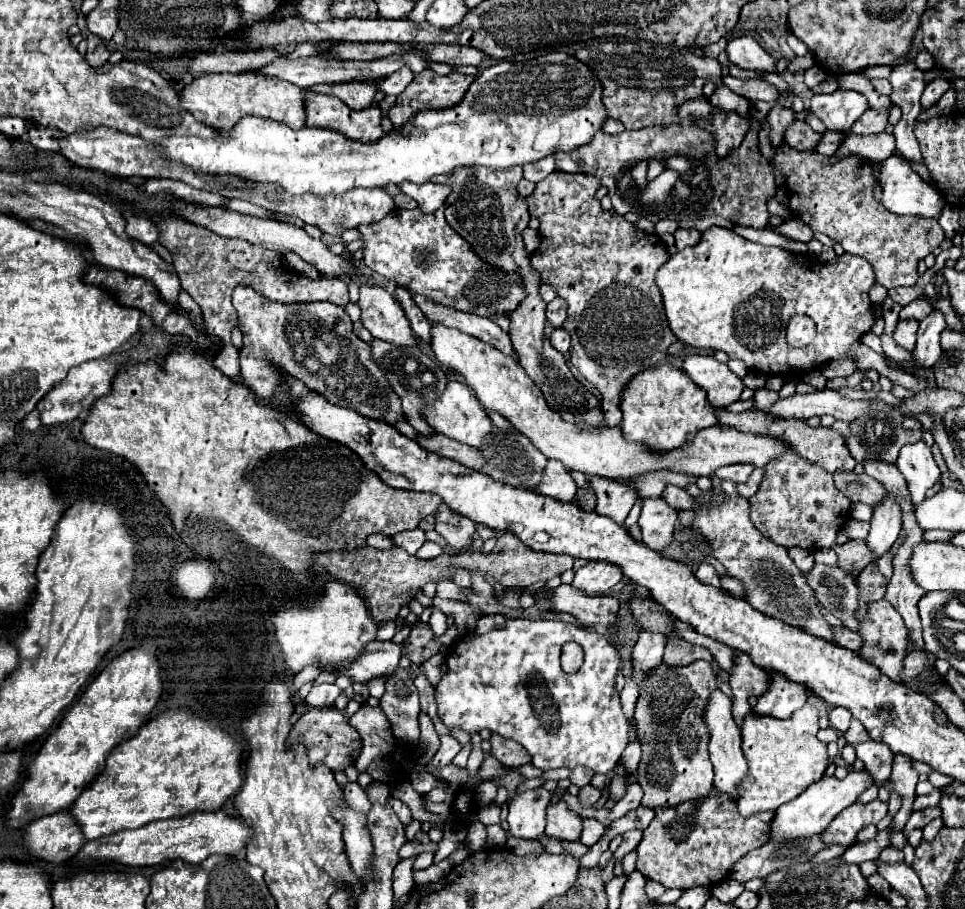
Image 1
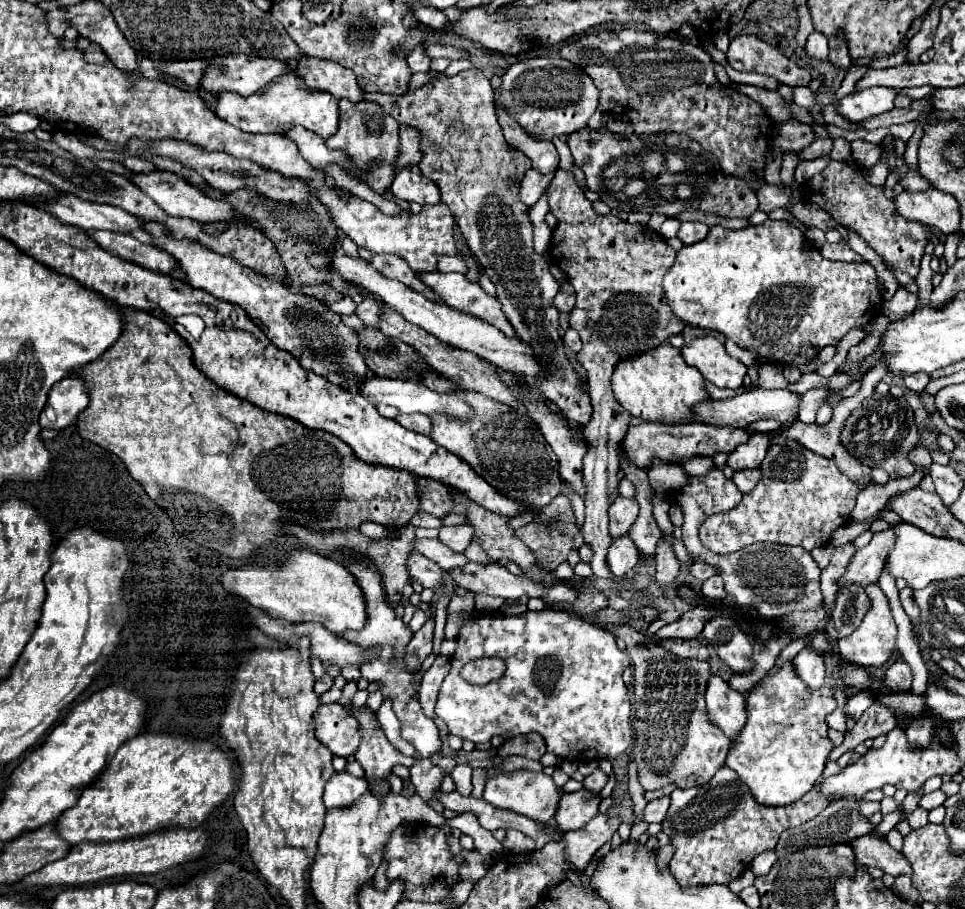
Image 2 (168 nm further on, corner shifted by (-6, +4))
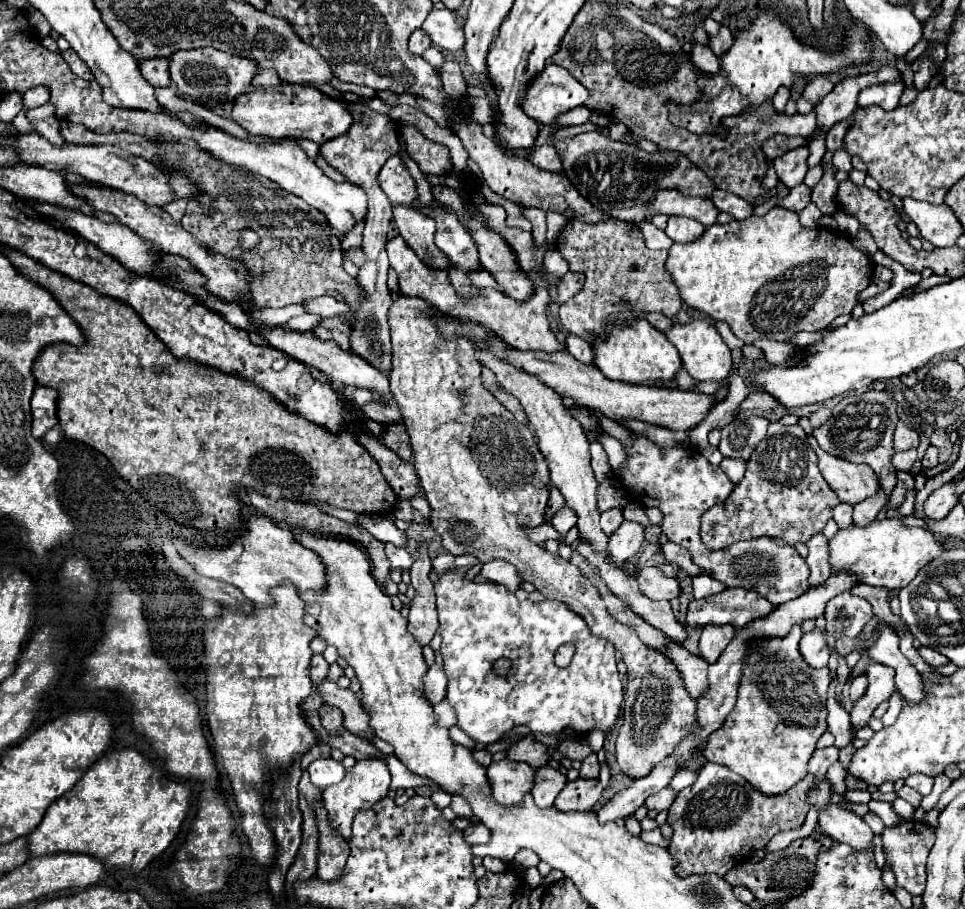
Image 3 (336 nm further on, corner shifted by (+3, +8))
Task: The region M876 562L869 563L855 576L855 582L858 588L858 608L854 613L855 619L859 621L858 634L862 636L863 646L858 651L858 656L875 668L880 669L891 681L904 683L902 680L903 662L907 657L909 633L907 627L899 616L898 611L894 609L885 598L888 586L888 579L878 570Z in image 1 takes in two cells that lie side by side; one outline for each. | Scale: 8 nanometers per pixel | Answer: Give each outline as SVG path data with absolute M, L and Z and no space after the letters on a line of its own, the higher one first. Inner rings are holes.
M876 562L869 563L855 576L858 588L858 608L854 616L857 621L861 621L867 615L870 602L885 599L889 581L880 573L876 564Z
M886 598L870 602L867 615L859 621L857 632L863 639L863 646L858 651L858 656L875 665L875 668L880 669L880 672L889 677L891 681L904 683L902 671L904 659L909 653L907 645L909 643L909 633L907 633L907 627L902 620L902 616L899 616L894 606Z

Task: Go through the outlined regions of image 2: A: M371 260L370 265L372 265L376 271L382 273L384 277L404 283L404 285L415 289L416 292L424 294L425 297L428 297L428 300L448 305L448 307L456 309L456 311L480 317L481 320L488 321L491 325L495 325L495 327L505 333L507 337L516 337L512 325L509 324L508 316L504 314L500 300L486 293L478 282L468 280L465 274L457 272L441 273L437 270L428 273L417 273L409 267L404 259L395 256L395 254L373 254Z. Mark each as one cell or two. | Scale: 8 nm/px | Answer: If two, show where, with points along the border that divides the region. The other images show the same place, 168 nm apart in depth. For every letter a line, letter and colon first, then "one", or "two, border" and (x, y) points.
A: two, border (417, 273), (416, 275), (443, 303)

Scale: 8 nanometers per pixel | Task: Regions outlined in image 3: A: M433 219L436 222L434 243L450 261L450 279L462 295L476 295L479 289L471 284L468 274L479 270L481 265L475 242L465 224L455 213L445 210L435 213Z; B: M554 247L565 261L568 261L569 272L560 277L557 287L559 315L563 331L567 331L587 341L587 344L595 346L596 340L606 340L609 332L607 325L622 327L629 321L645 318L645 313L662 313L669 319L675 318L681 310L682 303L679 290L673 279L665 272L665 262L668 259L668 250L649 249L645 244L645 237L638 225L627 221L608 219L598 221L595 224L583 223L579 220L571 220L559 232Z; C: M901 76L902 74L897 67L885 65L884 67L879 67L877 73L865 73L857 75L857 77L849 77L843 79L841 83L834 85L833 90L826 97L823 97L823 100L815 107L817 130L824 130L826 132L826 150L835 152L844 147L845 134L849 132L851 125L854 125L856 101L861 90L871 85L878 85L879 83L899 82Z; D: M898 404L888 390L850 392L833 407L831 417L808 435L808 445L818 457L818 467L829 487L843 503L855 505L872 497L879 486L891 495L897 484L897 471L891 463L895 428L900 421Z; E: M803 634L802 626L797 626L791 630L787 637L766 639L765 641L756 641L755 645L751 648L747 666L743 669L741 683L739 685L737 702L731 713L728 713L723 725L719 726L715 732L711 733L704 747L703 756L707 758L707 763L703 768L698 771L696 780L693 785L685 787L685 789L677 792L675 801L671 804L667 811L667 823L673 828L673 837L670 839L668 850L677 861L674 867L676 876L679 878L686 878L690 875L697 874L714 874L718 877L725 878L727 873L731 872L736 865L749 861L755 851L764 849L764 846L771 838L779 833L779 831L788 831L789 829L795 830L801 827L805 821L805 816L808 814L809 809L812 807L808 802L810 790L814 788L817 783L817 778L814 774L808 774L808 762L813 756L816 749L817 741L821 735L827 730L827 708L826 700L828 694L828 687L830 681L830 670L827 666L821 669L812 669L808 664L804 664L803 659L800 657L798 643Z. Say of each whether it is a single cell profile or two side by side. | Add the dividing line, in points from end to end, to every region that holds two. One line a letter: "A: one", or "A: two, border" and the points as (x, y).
A: one
B: two, border (570, 270), (580, 272), (583, 275), (583, 284), (575, 294), (559, 305)
C: two, border (853, 116), (843, 117), (825, 131)
D: two, border (812, 433), (816, 442), (830, 454), (849, 461), (865, 463), (873, 471), (880, 485)
E: two, border (708, 762), (717, 762), (726, 766), (764, 794), (785, 792), (808, 774)

